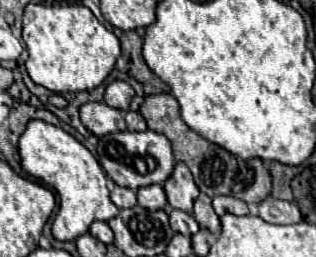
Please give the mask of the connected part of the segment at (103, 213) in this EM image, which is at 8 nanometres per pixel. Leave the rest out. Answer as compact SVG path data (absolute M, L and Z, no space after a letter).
M31 119L19 139L19 153L23 169L43 185L53 187L59 195L59 211L51 227L55 239L75 241L79 235L89 231L89 225L93 221L109 221L119 213L109 197L107 175L103 167L87 147L83 147L61 127L55 127L41 119Z

